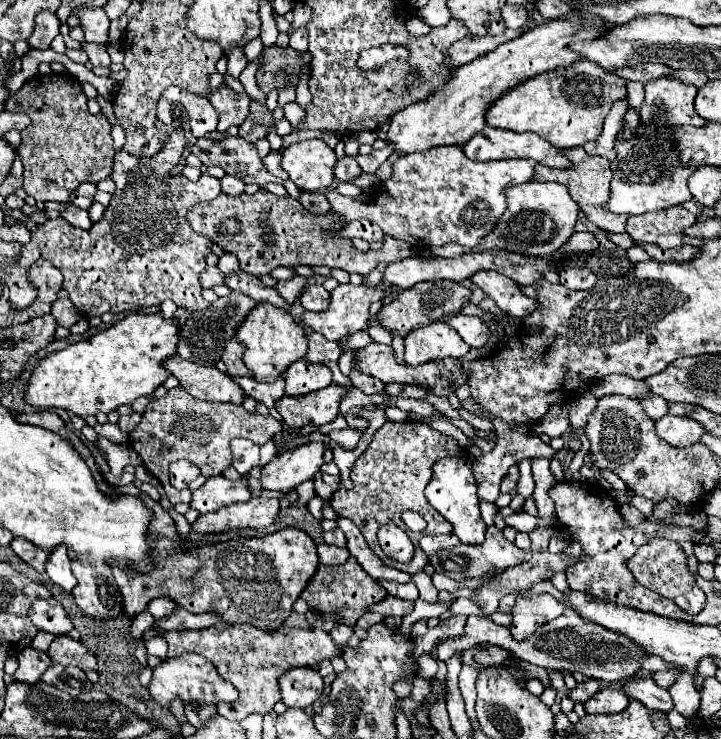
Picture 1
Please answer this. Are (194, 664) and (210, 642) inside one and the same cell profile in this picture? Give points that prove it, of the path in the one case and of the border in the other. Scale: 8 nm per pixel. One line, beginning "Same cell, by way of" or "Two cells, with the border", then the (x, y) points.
Two cells, with the border (168, 657), (175, 657), (189, 652), (203, 655), (212, 662), (216, 671), (226, 681), (229, 681), (236, 687), (239, 696)

